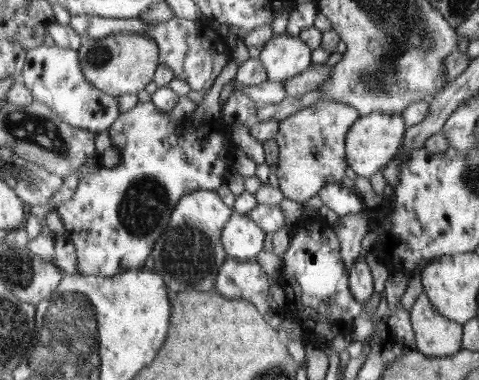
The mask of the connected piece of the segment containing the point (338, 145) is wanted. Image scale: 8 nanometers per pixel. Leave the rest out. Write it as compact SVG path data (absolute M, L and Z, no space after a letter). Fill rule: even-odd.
M321 99L315 104L302 108L289 118L280 122L277 137L280 148L278 170L275 171L285 197L305 204L312 196L318 196L322 188L329 184L339 183L347 172L346 139L349 129L360 119L361 114L353 105L331 99Z

